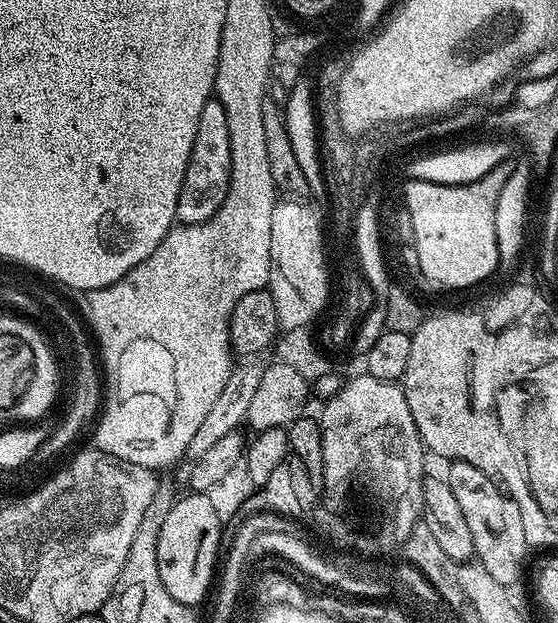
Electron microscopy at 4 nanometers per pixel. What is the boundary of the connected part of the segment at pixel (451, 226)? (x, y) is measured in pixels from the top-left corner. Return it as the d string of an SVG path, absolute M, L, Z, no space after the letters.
M512 160L501 161L477 182L447 186L435 182L408 182L415 231L419 231L422 278L437 285L477 285L489 271L498 270L495 211L499 193L514 169Z

